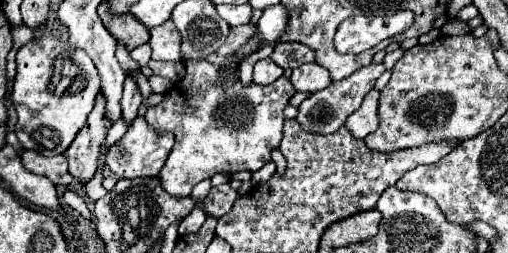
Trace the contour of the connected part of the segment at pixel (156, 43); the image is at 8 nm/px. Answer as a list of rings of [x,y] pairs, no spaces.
[[[172,20],[164,22],[162,26],[156,26],[150,30],[150,48],[152,48],[152,60],[168,60],[178,62],[180,56],[180,34]]]

